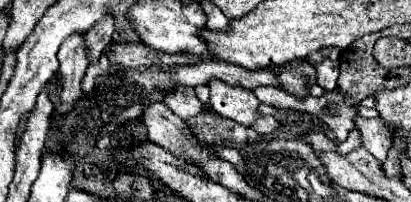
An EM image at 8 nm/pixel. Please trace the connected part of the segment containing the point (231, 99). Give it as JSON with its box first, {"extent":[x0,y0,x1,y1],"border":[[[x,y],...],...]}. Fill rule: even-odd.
{"extent":[208,81,260,127],"border":[[[208,81],[208,89],[210,89],[210,107],[218,115],[228,117],[246,127],[250,127],[256,121],[260,101],[250,89],[232,87],[224,81]]]}

